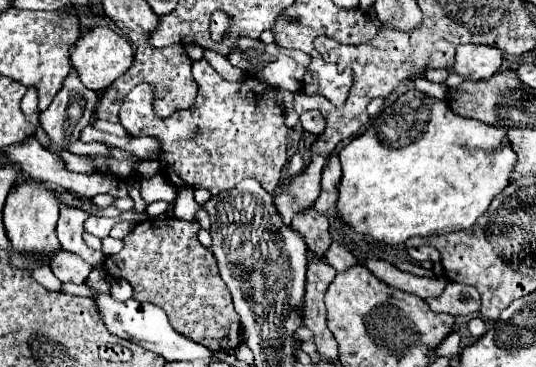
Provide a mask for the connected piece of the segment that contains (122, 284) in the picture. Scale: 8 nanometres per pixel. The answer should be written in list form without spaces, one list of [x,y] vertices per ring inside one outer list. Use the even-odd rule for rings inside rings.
[[[118,279],[112,283],[112,293],[116,299],[130,299],[132,297],[132,287],[126,279]]]

